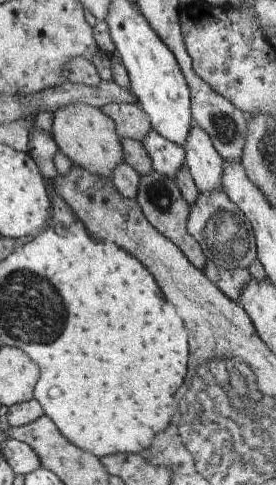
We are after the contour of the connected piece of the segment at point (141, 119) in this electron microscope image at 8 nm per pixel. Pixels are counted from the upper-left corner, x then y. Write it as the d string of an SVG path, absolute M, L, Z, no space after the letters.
M126 102L109 103L101 107L103 113L113 119L117 134L123 138L141 142L152 129L148 116L139 105Z

